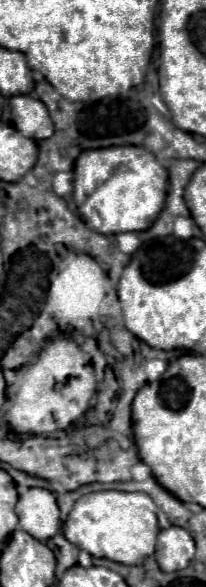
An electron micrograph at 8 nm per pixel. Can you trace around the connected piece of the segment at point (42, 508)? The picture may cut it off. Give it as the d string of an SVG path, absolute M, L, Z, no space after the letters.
M28 489L16 505L20 529L38 541L54 537L60 529L60 511L56 497L46 489Z

